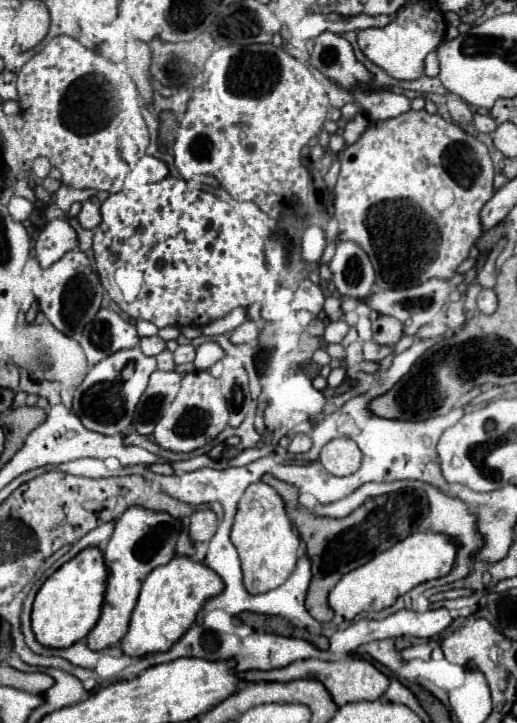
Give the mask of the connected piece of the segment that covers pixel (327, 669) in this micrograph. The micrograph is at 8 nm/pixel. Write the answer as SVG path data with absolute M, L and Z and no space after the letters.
M316 658L298 660L298 662L278 668L278 670L268 670L268 672L250 670L250 672L244 672L242 678L248 682L254 682L254 680L290 682L290 680L298 680L298 678L316 678L330 690L330 694L338 706L348 704L348 702L360 702L360 700L378 700L390 684L390 678L386 674L382 674L374 664L370 664L366 660L358 660L358 658L346 658L346 660L336 660L336 662L324 662L324 660L316 660Z

